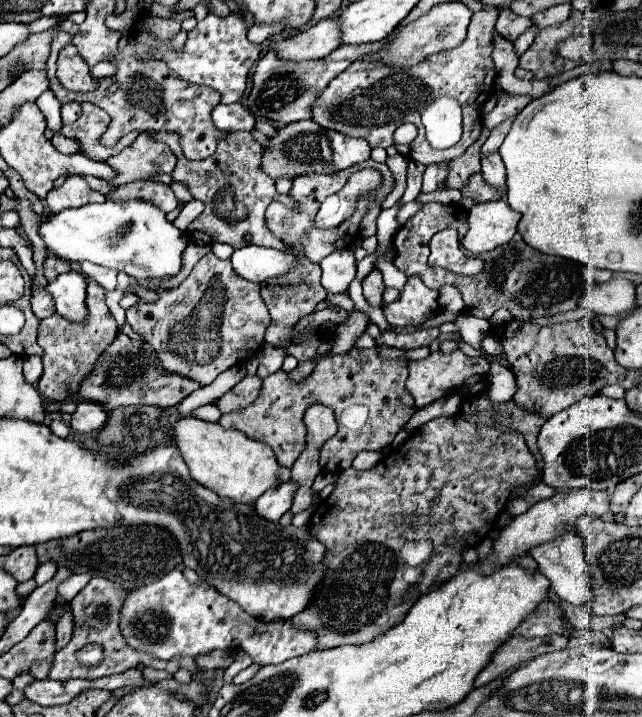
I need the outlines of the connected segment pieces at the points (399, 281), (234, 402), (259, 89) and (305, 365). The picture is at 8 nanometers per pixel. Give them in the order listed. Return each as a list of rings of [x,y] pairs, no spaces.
[[[381,256],[377,268],[379,268],[381,274],[383,274],[383,282],[385,282],[386,287],[393,287],[399,291],[403,289],[405,282],[407,282],[407,276],[405,276],[405,272],[397,270],[397,268],[393,266],[393,262],[387,262],[387,260]]]
[[[245,376],[229,392],[225,392],[223,398],[219,398],[215,404],[219,406],[219,410],[223,414],[247,408],[259,396],[259,386],[261,386],[261,378],[259,376]]]
[[[267,52],[257,64],[253,72],[253,88],[247,98],[247,106],[251,114],[257,118],[273,120],[277,126],[287,126],[291,122],[307,120],[311,116],[313,100],[327,88],[327,84],[339,76],[349,62],[289,62],[277,58],[273,52]]]
[[[307,360],[307,362],[299,362],[299,364],[297,364],[297,368],[289,372],[289,378],[291,378],[293,382],[299,382],[299,380],[307,378],[307,376],[309,376],[309,374],[313,372],[315,364],[317,364],[317,360]]]

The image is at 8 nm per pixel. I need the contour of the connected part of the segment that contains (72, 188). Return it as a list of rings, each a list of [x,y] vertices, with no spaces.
[[[82,176],[69,178],[63,186],[53,188],[45,198],[51,212],[61,212],[63,208],[79,208],[91,202],[103,202],[103,194],[92,191]]]

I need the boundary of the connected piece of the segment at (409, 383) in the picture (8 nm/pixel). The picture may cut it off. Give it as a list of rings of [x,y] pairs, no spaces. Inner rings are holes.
[[[433,350],[425,360],[413,360],[409,362],[409,376],[405,380],[405,388],[407,392],[413,396],[415,400],[415,406],[417,408],[423,408],[427,404],[431,404],[433,400],[437,398],[443,398],[447,396],[449,392],[453,392],[455,388],[463,386],[465,380],[469,376],[475,376],[475,374],[487,374],[489,372],[489,364],[485,358],[477,358],[475,362],[463,354],[461,350],[453,350],[451,354],[443,354],[439,350]]]

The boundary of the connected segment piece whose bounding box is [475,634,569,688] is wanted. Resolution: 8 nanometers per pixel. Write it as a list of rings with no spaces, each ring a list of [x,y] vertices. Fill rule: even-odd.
[[[551,634],[545,638],[531,638],[531,640],[527,640],[523,636],[509,638],[493,652],[491,662],[483,668],[483,672],[479,672],[479,676],[475,678],[475,688],[489,684],[491,680],[503,676],[509,668],[513,668],[525,660],[533,660],[533,656],[563,650],[567,646],[567,642],[569,642],[569,638],[559,636],[559,634]]]

